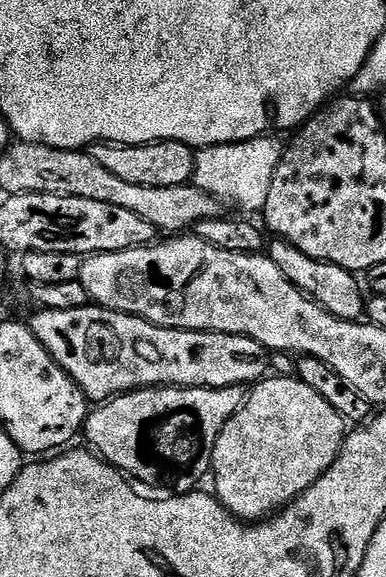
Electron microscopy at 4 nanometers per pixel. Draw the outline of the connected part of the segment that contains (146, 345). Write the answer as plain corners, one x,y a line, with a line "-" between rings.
89,305
82,309
46,309
45,311
37,310
36,316
30,319
30,326
34,337
42,341
42,345
50,353
52,360
70,376
82,389
82,393
89,401
89,404
99,405
107,403
109,399
115,399
117,395
125,395
128,391
141,391
144,387
240,387
255,385
265,378
268,367
269,352
258,341
254,341
245,335
231,335
230,333
218,333
217,331
183,331
173,327
159,327
145,319
139,319
136,315
127,315
121,311
107,311
104,307

